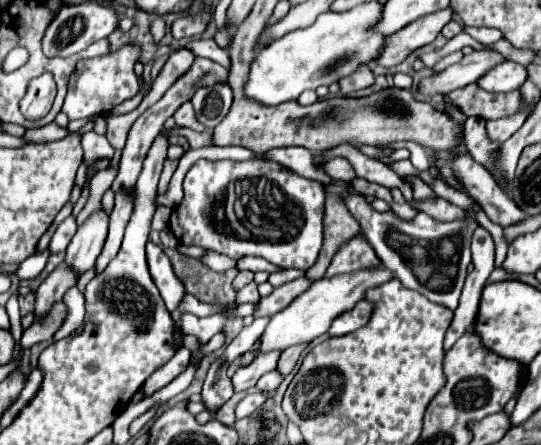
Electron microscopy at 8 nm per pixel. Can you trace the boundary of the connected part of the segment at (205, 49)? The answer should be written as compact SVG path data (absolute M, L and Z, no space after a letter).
M201 38L201 40L191 40L185 48L189 48L189 50L191 50L195 56L199 56L199 58L215 60L215 62L221 64L223 68L229 68L229 66L231 66L231 62L227 60L227 50L219 48L213 40L205 40L205 38Z

